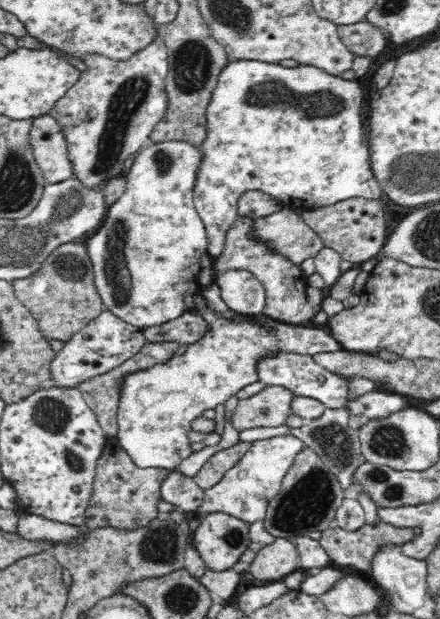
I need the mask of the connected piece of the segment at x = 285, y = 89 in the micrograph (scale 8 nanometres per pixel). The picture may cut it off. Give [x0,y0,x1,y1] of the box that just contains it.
[193,60,382,257]

